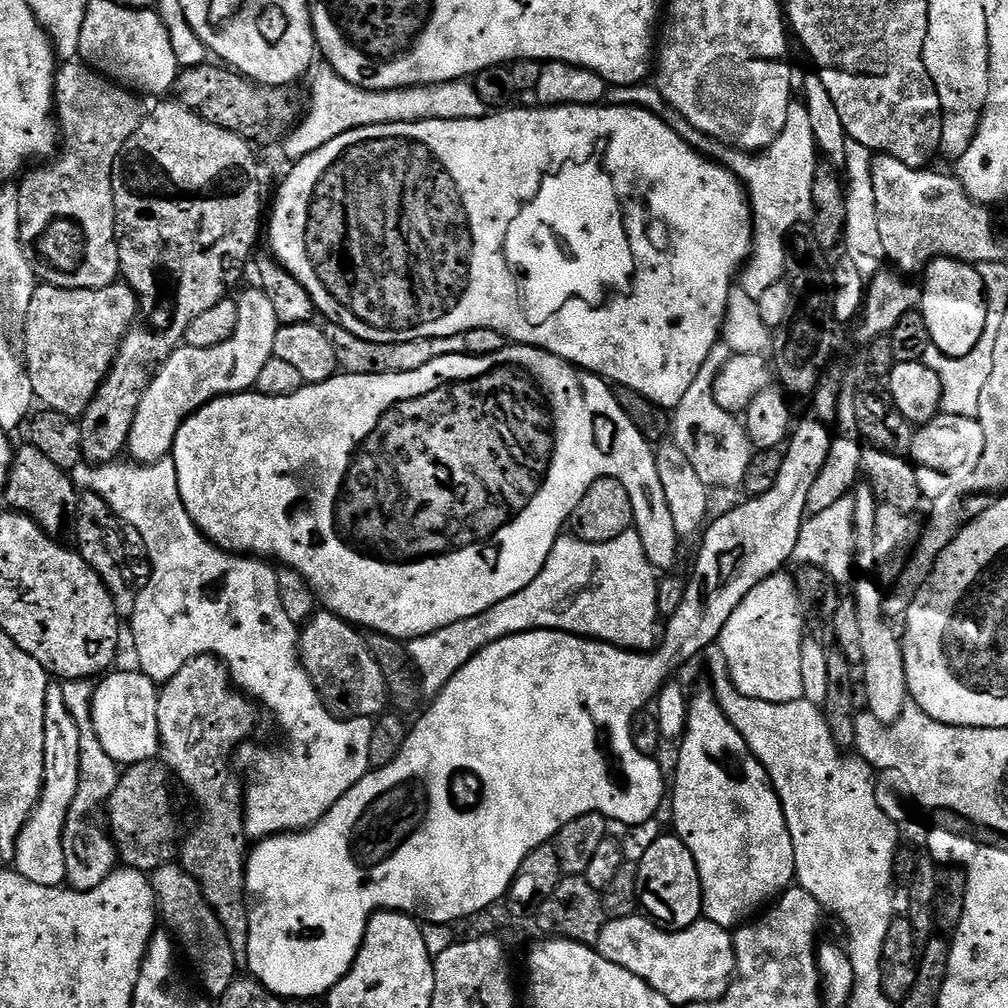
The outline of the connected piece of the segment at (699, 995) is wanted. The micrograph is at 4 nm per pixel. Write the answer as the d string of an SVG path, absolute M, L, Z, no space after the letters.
M640 914L612 918L601 929L594 947L602 954L602 958L630 970L630 974L645 980L650 987L658 990L658 994L662 994L662 998L669 1000L673 1006L692 1003L700 1006L706 1000L719 1000L733 979L736 969L736 957L733 954L732 936L729 929L703 918L695 920L689 928L675 930L669 930Z

